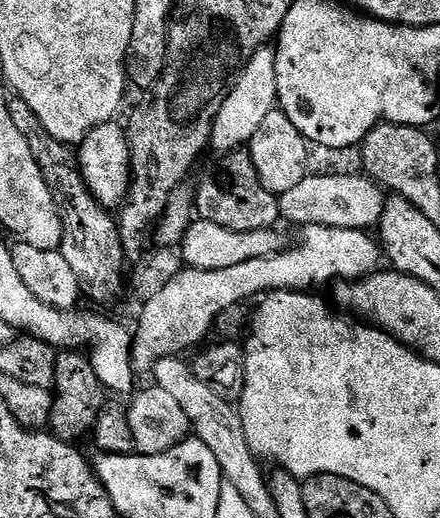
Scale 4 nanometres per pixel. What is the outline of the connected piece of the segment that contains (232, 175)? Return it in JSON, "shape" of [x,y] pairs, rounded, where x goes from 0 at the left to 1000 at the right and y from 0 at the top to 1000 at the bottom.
{"shape":[[[555,288],[525,290],[500,299],[495,313],[484,313],[457,336],[457,353],[443,365],[443,405],[455,427],[498,432],[498,440],[525,440],[525,448],[580,448],[609,444],[632,434],[636,394],[632,376],[598,363],[598,347],[589,347],[589,332],[580,332],[580,317]]]}

